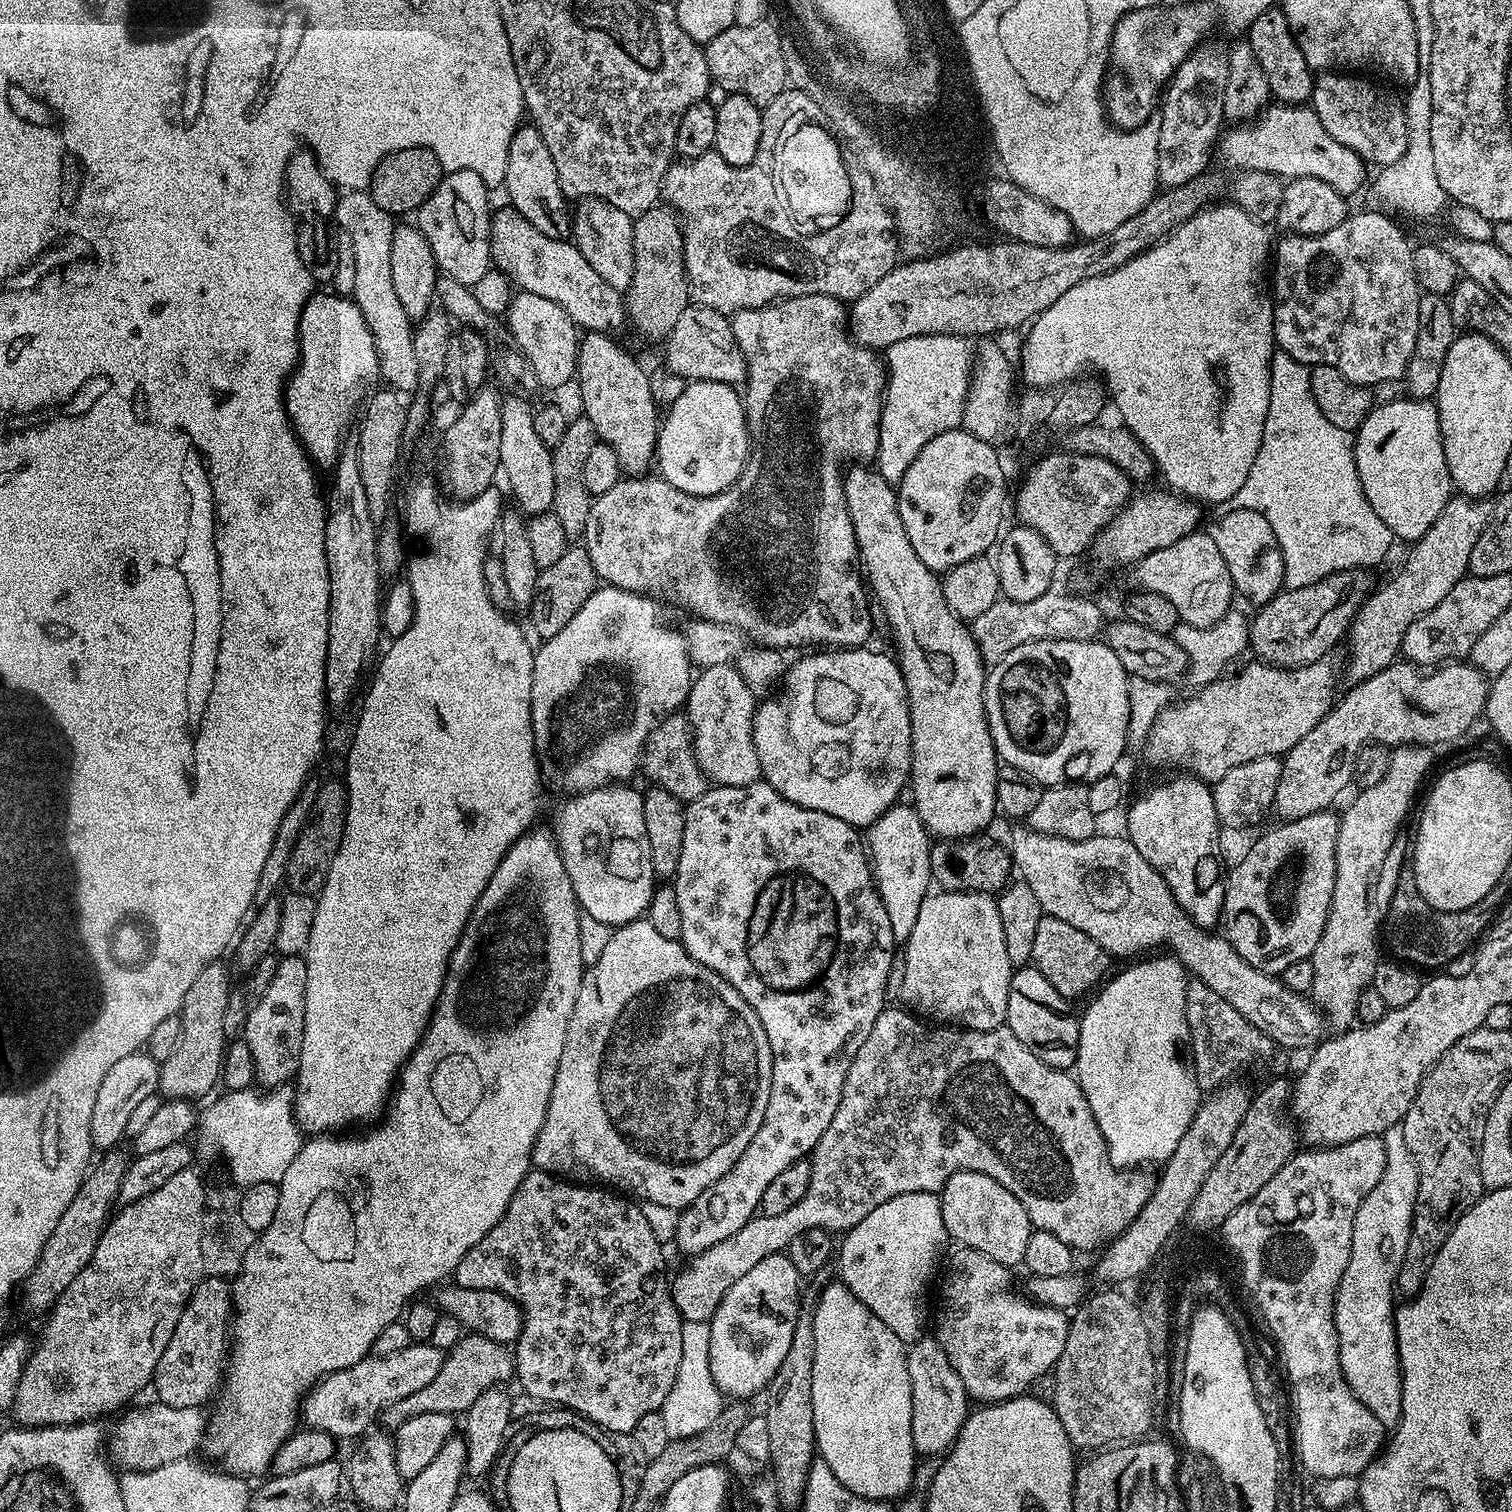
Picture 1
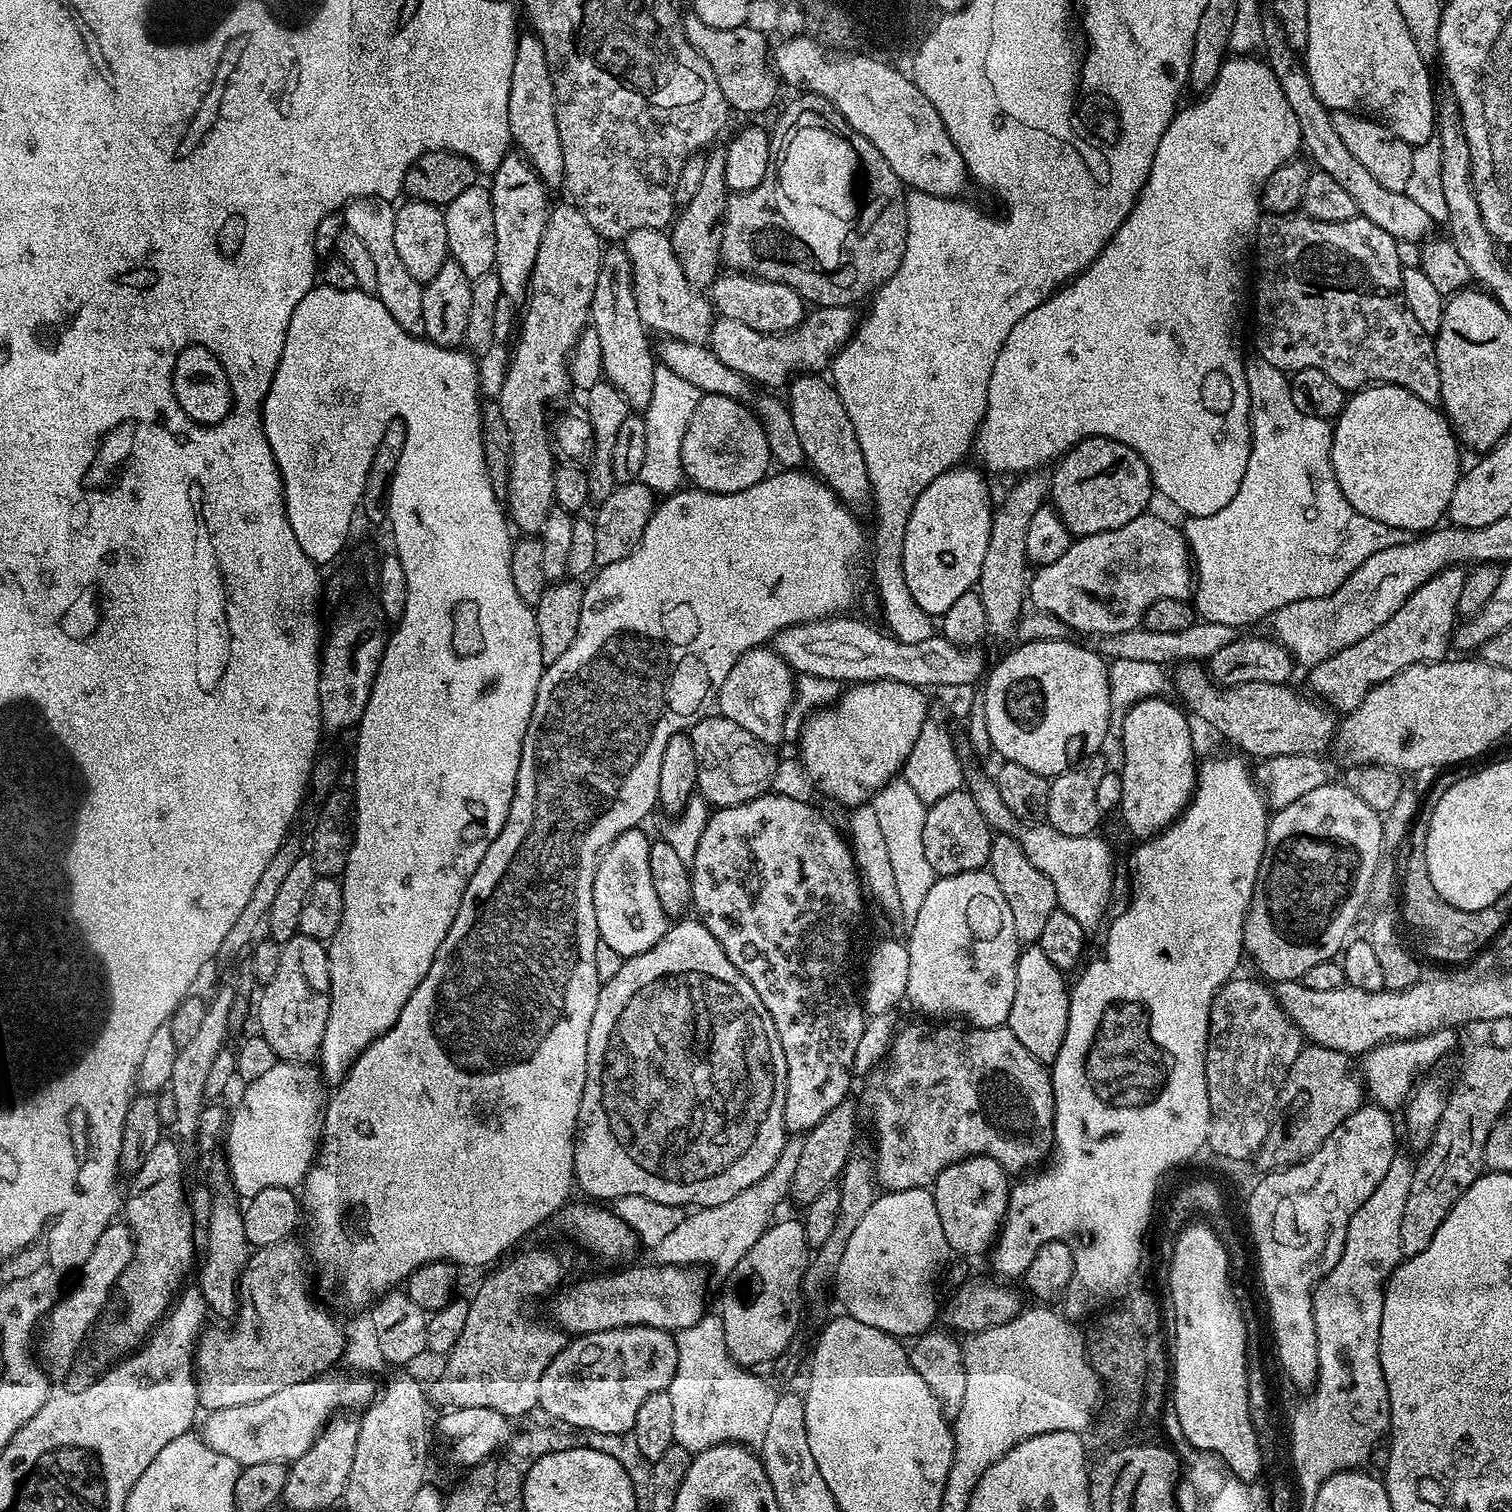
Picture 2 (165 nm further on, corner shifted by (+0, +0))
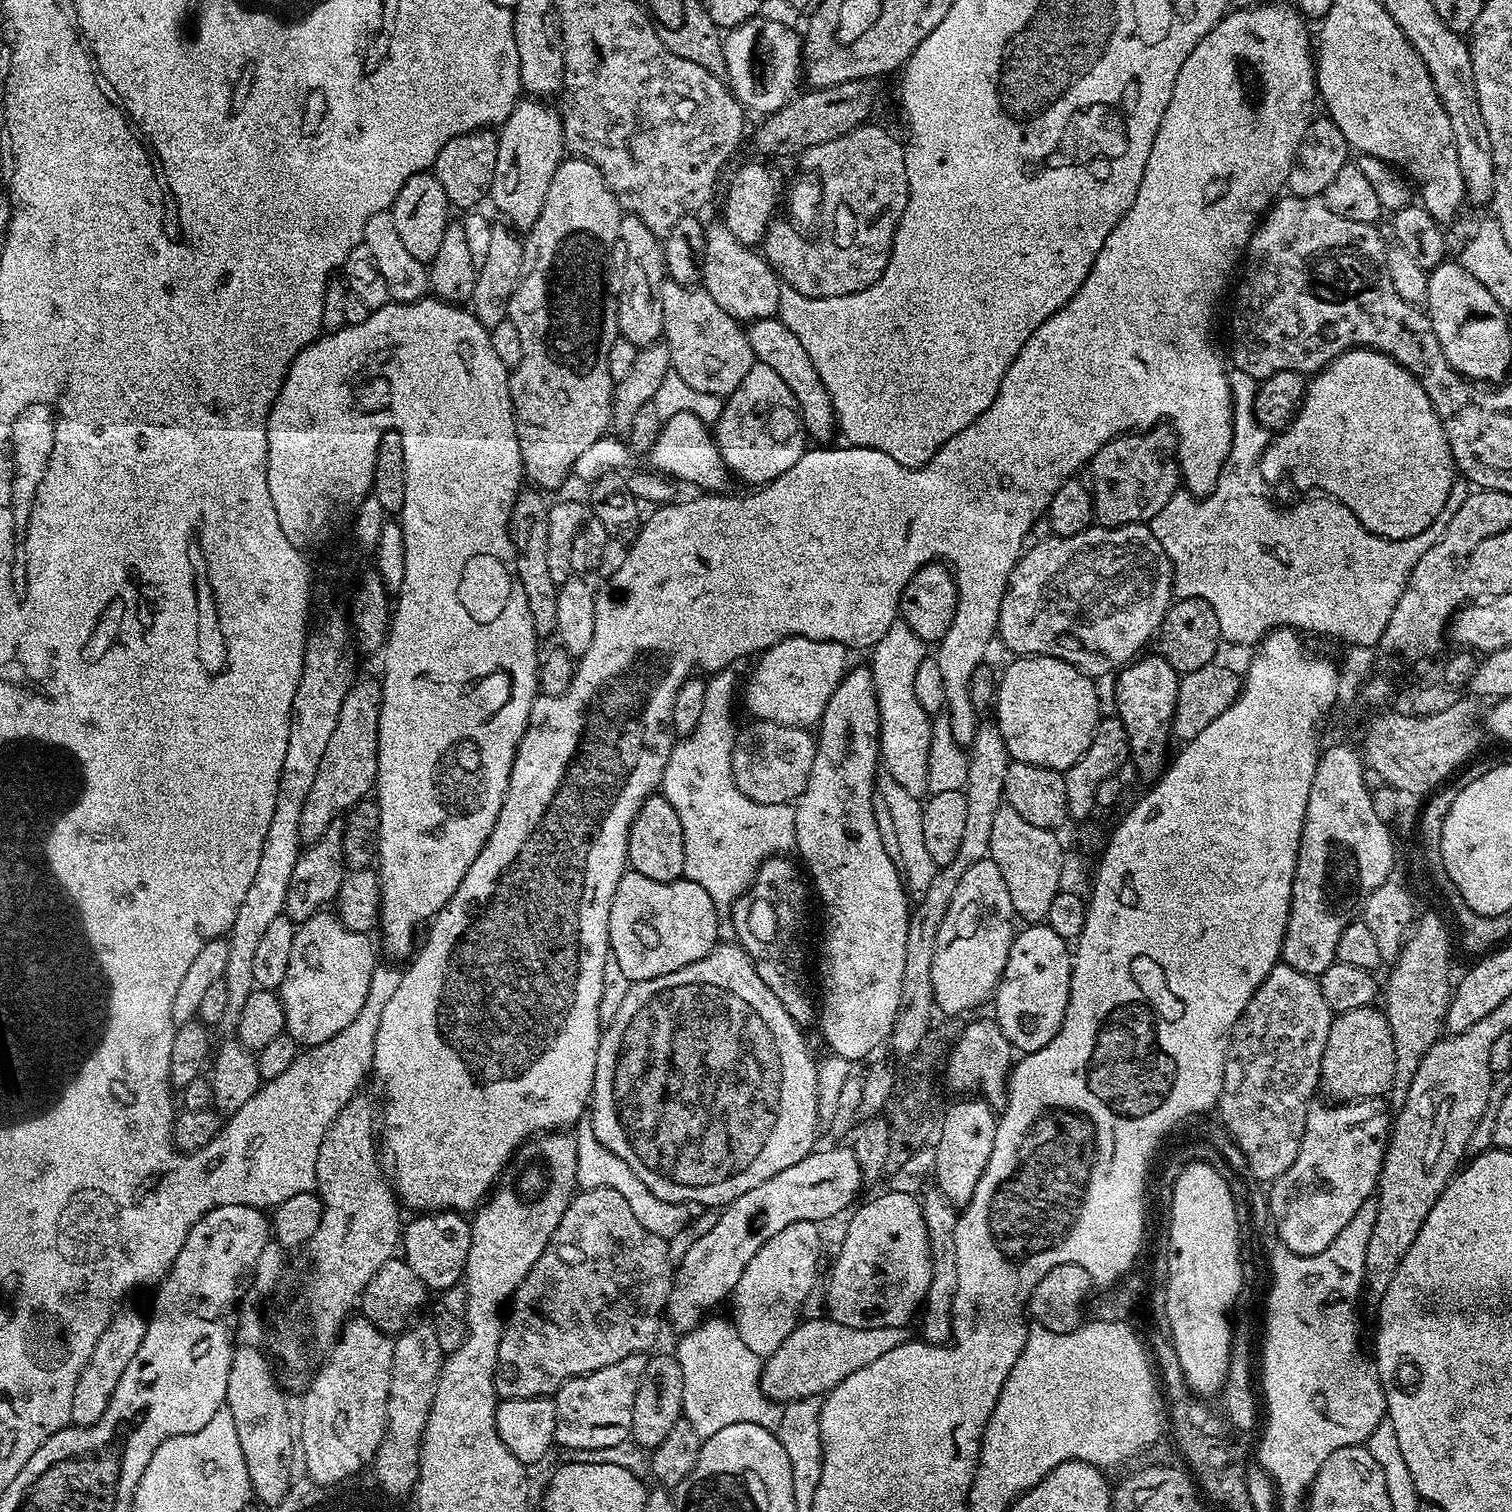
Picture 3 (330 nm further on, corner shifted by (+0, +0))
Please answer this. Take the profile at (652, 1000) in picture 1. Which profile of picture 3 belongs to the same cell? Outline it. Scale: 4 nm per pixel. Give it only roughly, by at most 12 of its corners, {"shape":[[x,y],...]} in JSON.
{"shape":[[739,943],[635,981],[598,1142],[727,1206],[817,1147],[818,1064]]}

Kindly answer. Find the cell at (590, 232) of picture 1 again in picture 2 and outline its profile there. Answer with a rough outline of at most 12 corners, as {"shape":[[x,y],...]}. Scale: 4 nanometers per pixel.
{"shape":[[661,229],[622,241],[638,318],[660,338],[703,345],[714,305]]}

